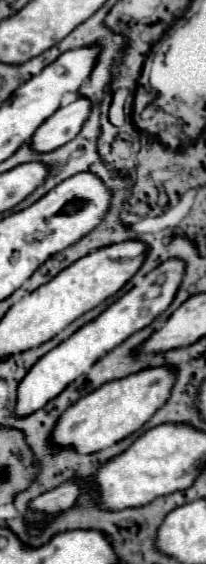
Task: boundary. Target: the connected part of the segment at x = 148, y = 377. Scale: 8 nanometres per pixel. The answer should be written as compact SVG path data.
M168 365L148 367L122 379L108 381L74 403L56 425L54 441L72 445L78 453L96 453L138 431L166 401L176 383L176 369Z

